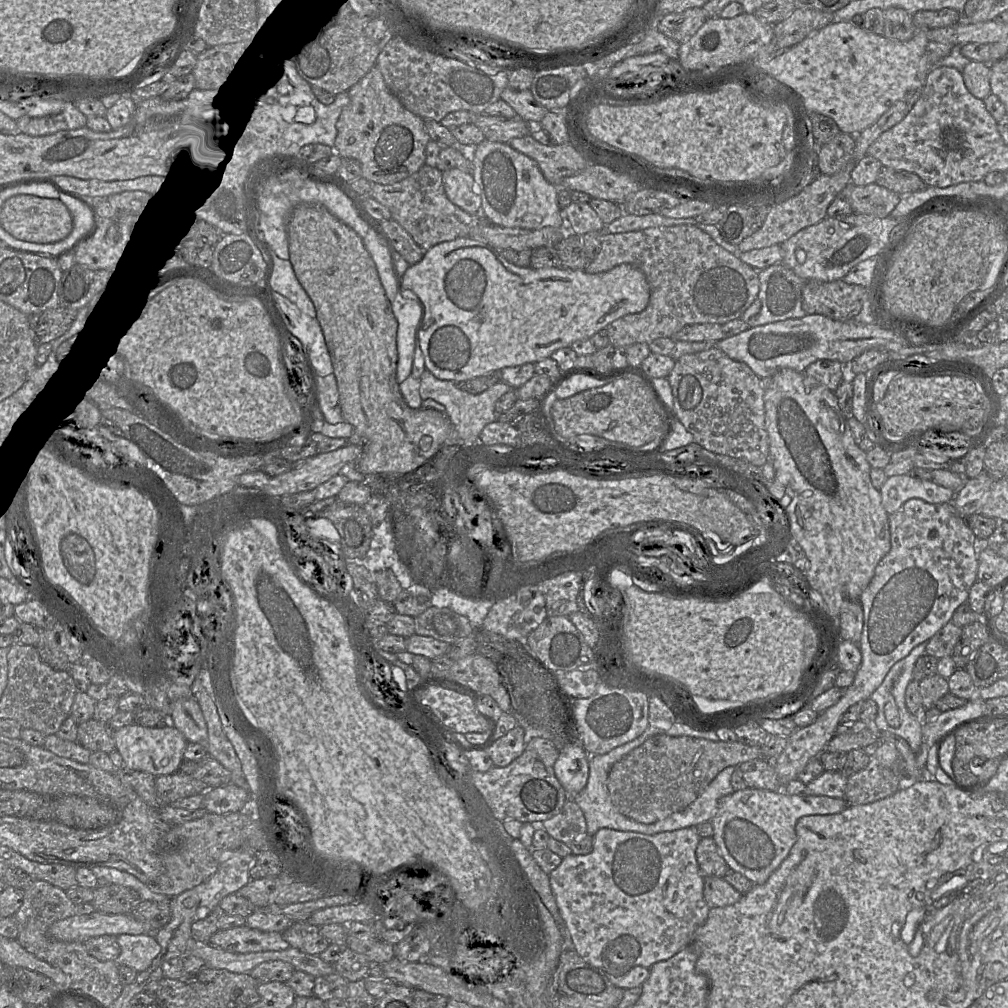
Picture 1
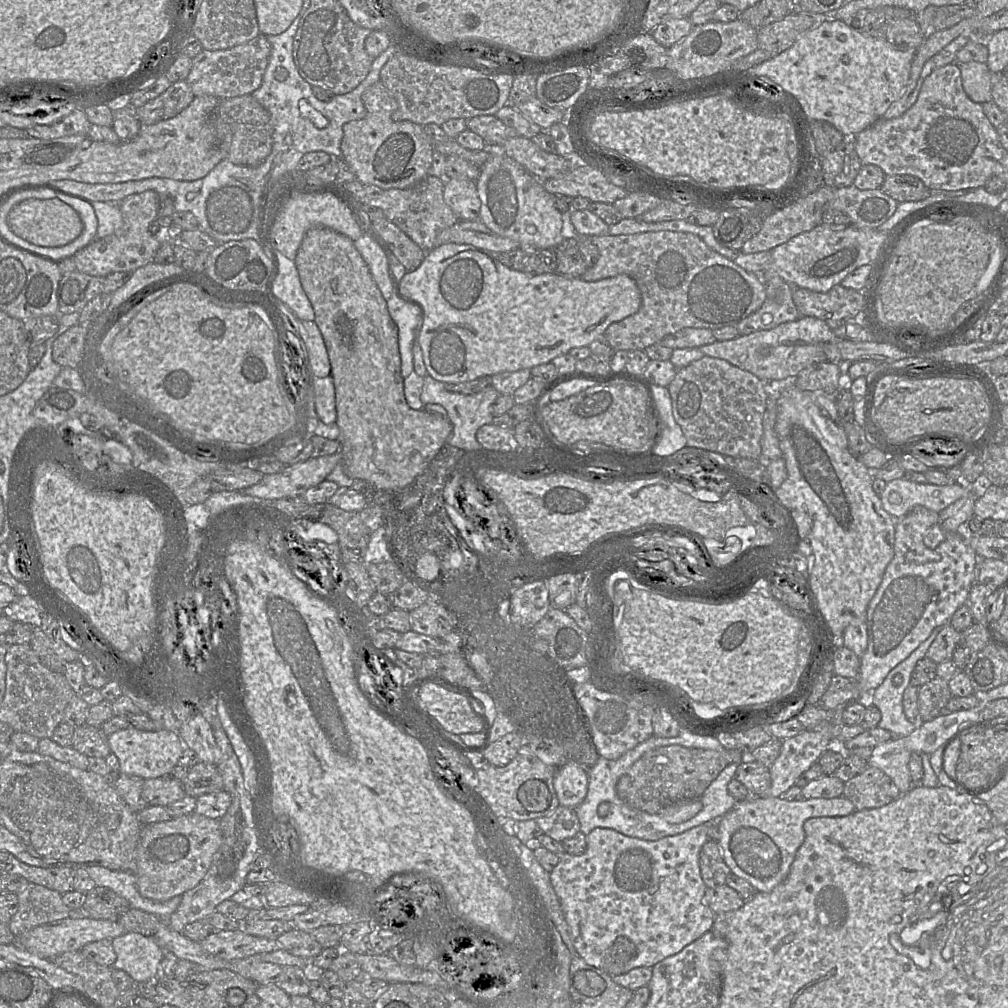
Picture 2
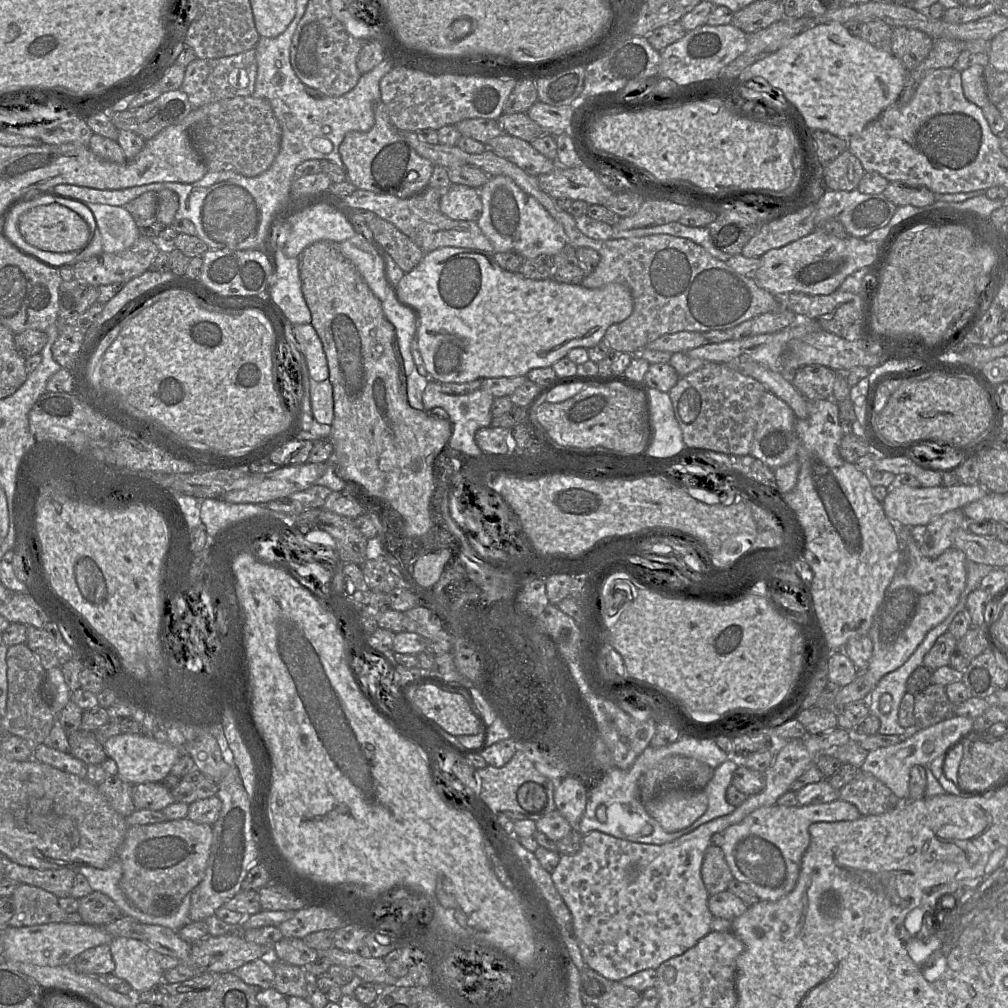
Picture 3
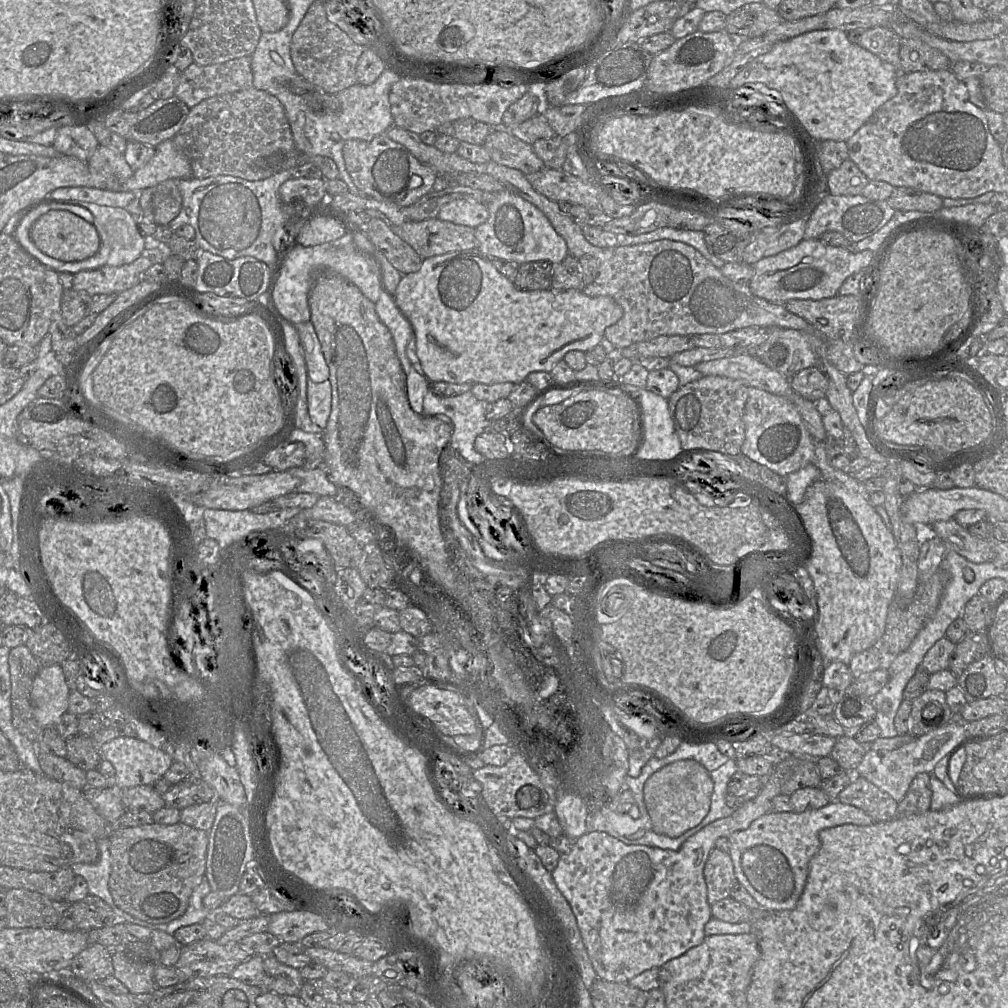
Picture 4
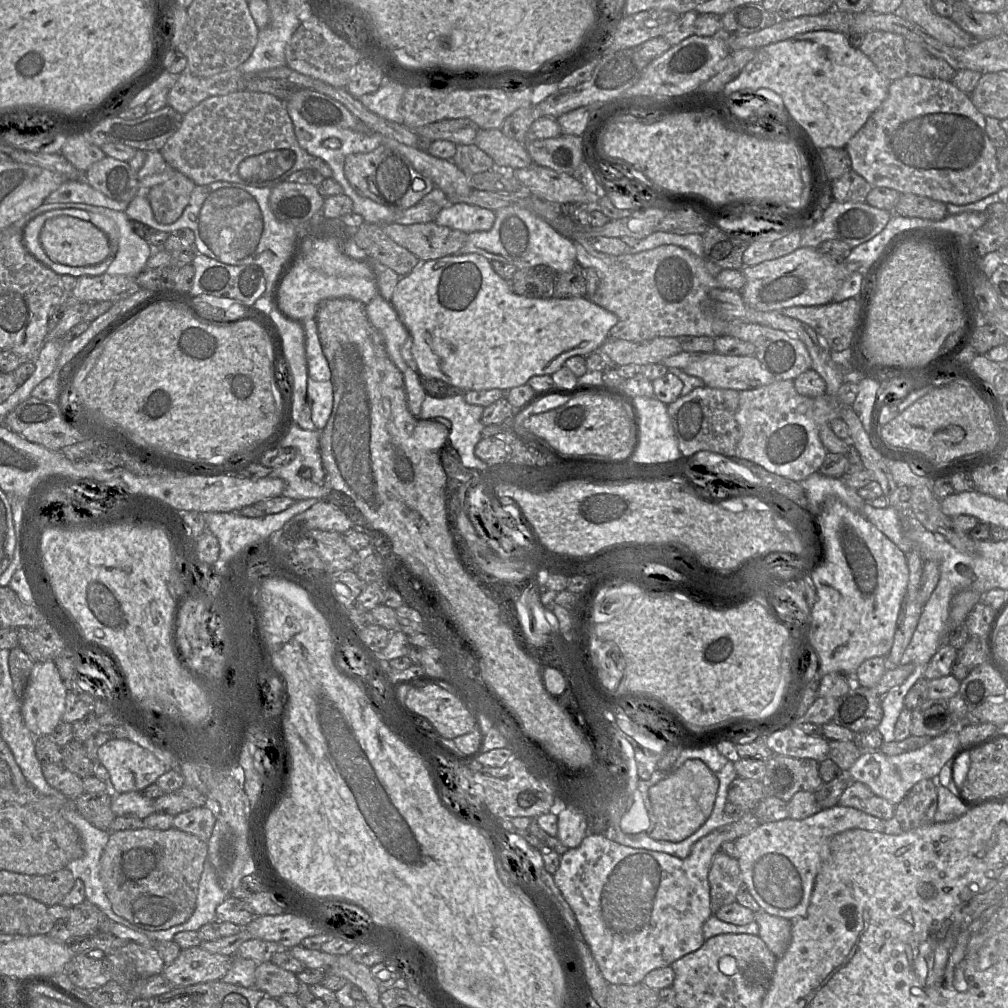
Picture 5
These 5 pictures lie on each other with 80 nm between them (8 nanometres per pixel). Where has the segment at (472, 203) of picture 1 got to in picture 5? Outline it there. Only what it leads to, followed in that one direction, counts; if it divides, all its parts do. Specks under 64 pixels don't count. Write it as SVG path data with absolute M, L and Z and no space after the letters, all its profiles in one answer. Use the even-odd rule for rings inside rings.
M466 203L447 205L436 216L439 226L446 226L470 234L489 231L495 222L495 212Z

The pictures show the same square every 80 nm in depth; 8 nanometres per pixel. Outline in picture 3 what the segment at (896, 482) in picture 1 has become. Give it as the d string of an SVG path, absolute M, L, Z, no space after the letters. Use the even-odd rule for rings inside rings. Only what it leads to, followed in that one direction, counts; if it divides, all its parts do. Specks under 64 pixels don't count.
M979 483L976 485L958 484L955 486L910 487L893 485L889 489L882 505L887 517L898 526L926 526L940 515L957 508L964 508L971 502L981 499L988 491Z

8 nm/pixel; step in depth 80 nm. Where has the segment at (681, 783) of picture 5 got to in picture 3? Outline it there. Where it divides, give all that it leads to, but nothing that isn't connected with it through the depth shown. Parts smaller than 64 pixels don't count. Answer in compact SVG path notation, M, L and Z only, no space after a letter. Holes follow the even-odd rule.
M670 790L644 803L644 807L666 832L676 832L706 812L708 798L704 790Z

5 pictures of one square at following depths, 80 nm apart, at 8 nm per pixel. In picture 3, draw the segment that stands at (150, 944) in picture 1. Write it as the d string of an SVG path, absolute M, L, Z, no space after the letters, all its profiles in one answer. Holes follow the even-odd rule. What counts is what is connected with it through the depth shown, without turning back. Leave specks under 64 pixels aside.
M118 937L110 942L114 975L125 980L133 994L155 988L163 980L160 954L145 940Z

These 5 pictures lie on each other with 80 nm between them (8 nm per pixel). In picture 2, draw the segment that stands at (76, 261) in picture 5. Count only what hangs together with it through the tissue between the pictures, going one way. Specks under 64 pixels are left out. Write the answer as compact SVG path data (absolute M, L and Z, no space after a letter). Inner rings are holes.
M59 198L27 199L10 210L8 225L11 231L25 241L42 247L60 247L75 240L84 229L79 214Z

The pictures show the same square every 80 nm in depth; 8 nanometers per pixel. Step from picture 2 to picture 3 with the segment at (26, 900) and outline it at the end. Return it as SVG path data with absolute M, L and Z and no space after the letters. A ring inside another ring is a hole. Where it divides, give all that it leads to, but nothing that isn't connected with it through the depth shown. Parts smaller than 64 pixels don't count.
M20 884L11 895L14 913L9 920L9 927L25 927L48 923L65 922L67 913L59 906L59 898L54 894L28 884Z

